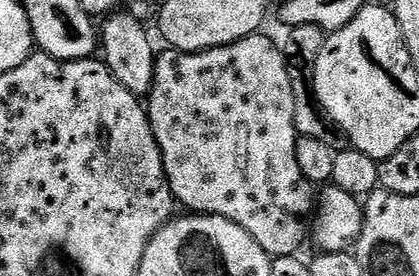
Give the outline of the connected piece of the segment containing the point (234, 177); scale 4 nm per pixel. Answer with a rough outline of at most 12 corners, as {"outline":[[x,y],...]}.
{"outline":[[284,51],[156,59],[173,199],[272,258],[310,234]]}

